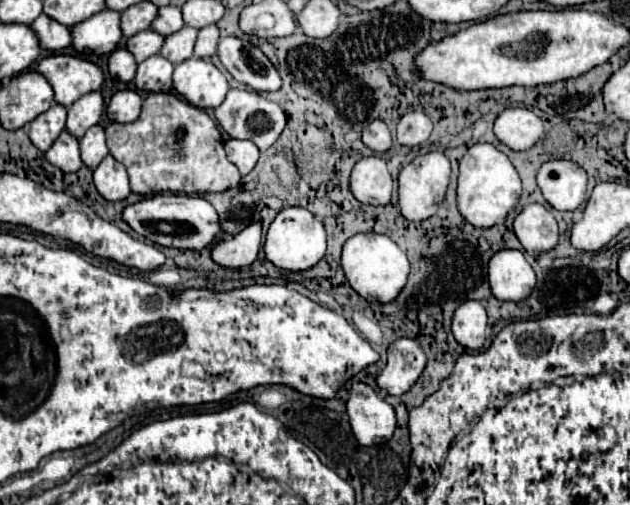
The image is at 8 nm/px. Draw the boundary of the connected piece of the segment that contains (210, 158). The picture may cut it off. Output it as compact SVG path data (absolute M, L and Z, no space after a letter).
M150 93L136 121L106 127L106 141L116 161L126 167L134 193L172 191L202 195L232 189L240 181L238 169L226 159L224 137L216 121L204 109L172 93Z

